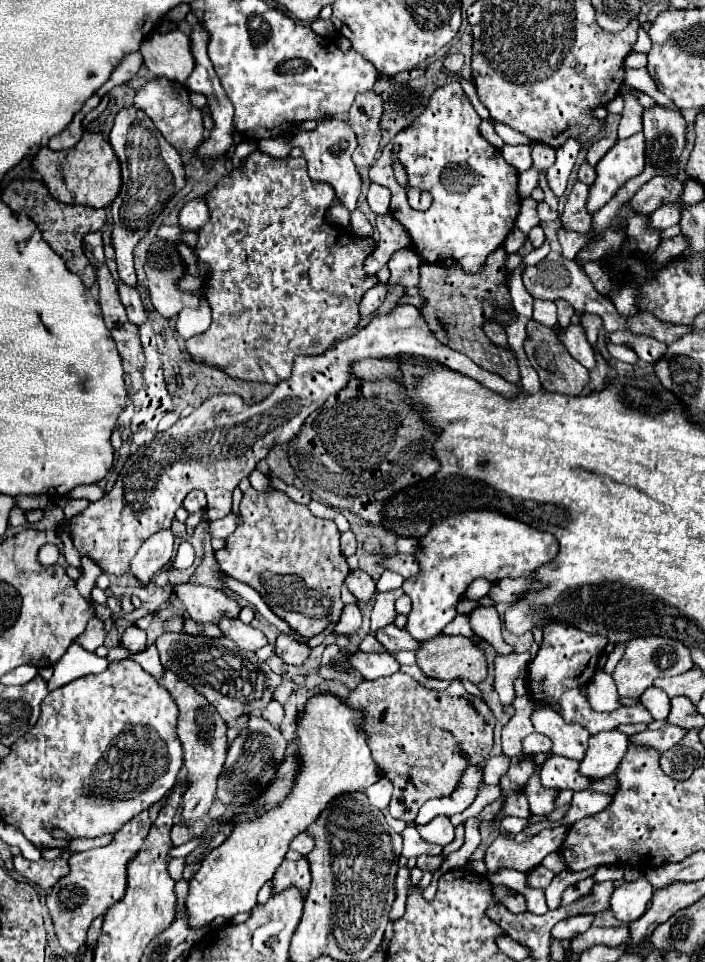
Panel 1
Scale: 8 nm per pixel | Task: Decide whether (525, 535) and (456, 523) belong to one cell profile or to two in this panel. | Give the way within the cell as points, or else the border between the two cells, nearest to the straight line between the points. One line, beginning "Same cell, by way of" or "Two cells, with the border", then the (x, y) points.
Same cell, by way of (484, 528)

